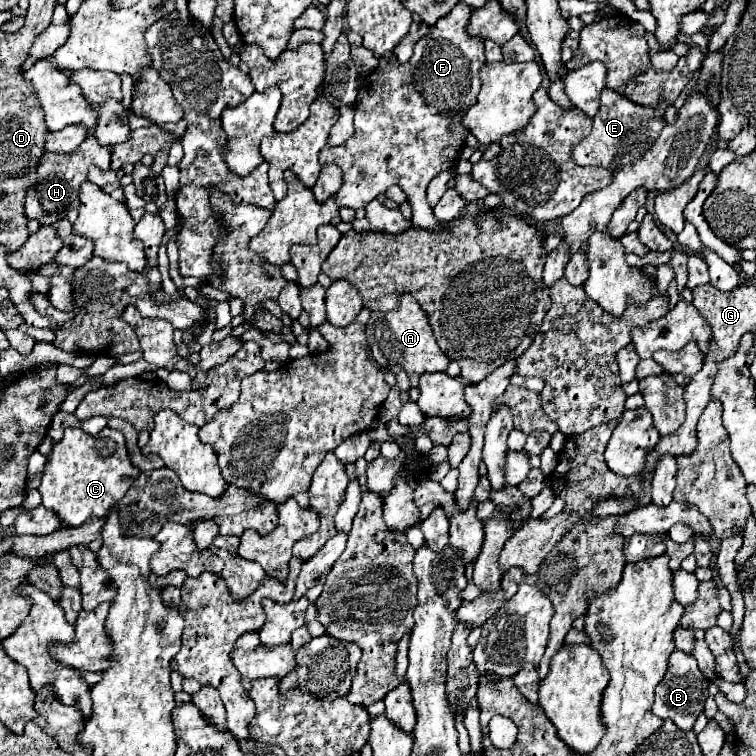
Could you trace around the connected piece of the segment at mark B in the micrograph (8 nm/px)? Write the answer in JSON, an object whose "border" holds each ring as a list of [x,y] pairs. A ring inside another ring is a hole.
{"border":[[[675,650],[669,658],[667,674],[655,690],[653,714],[659,716],[659,718],[671,718],[671,720],[675,720],[675,724],[679,724],[679,728],[687,730],[687,728],[693,728],[693,722],[695,722],[697,714],[703,710],[705,698],[707,698],[707,682],[703,678],[695,658],[691,654]]]}

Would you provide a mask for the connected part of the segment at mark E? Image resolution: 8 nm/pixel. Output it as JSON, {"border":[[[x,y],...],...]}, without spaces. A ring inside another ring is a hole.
{"border":[[[605,88],[601,92],[599,112],[593,118],[591,134],[585,136],[577,146],[573,146],[571,156],[577,164],[599,164],[613,168],[611,164],[613,156],[617,156],[619,152],[643,152],[643,148],[647,148],[647,144],[655,140],[661,126],[663,126],[663,116],[657,114],[655,108],[643,108],[639,104],[631,104],[631,100],[627,100],[625,96],[619,96],[617,100],[617,92]]]}

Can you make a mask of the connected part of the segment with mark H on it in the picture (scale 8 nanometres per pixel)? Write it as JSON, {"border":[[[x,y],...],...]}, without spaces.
{"border":[[[91,134],[79,144],[77,150],[69,154],[45,154],[43,166],[39,168],[39,178],[25,196],[25,216],[35,218],[39,224],[55,224],[57,220],[67,216],[69,210],[79,208],[79,186],[87,180],[87,170],[91,164],[102,170],[109,170],[111,164],[111,146],[103,148]]]}

